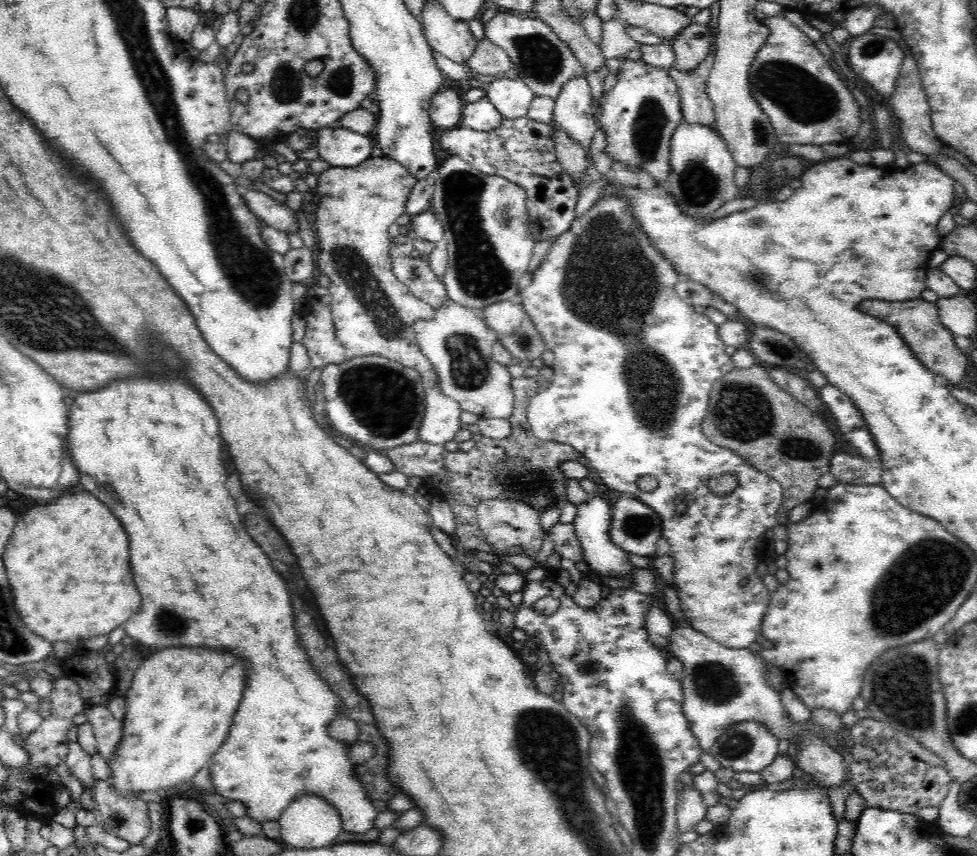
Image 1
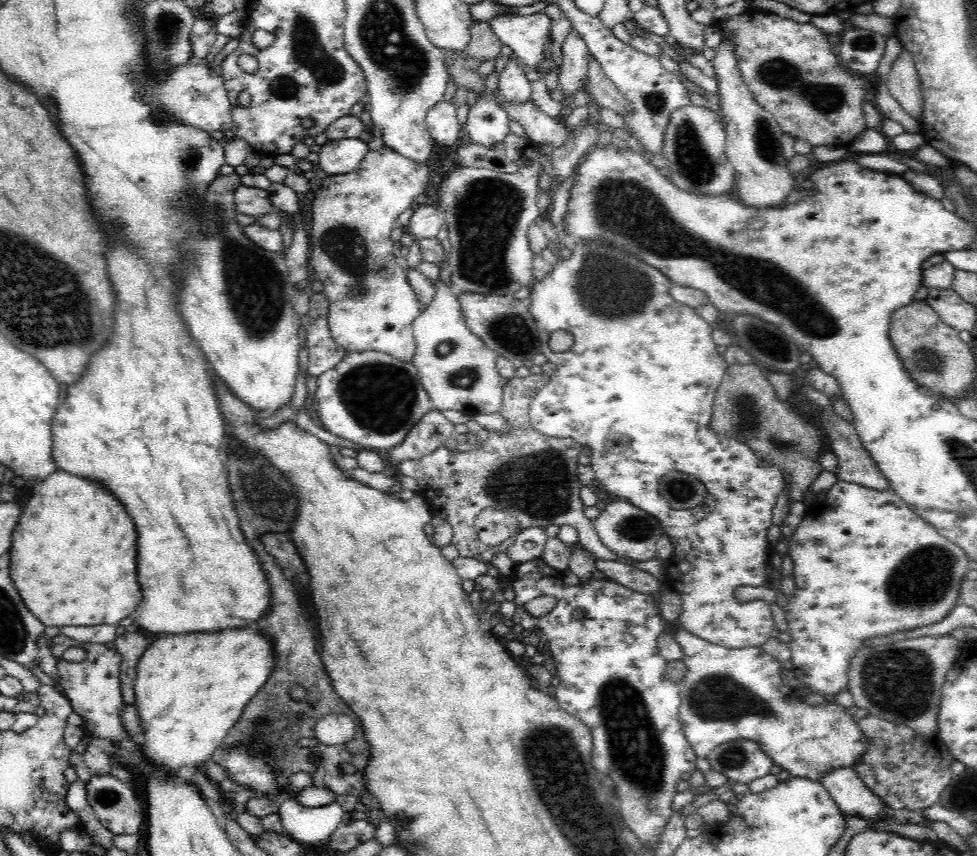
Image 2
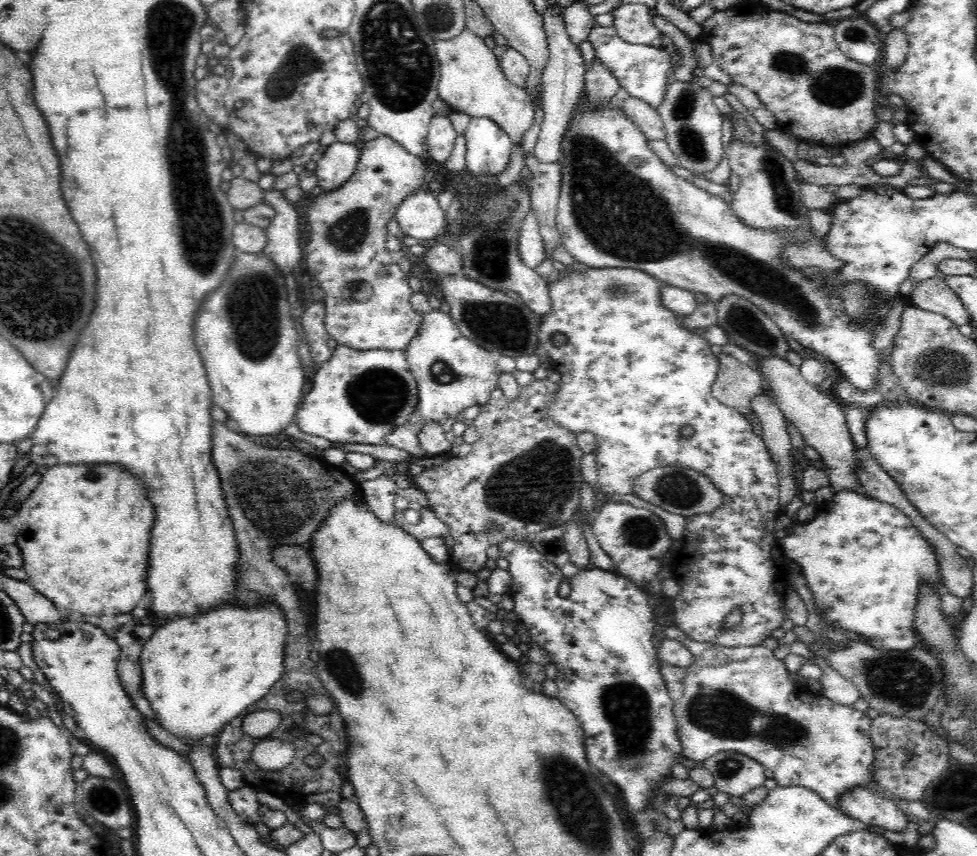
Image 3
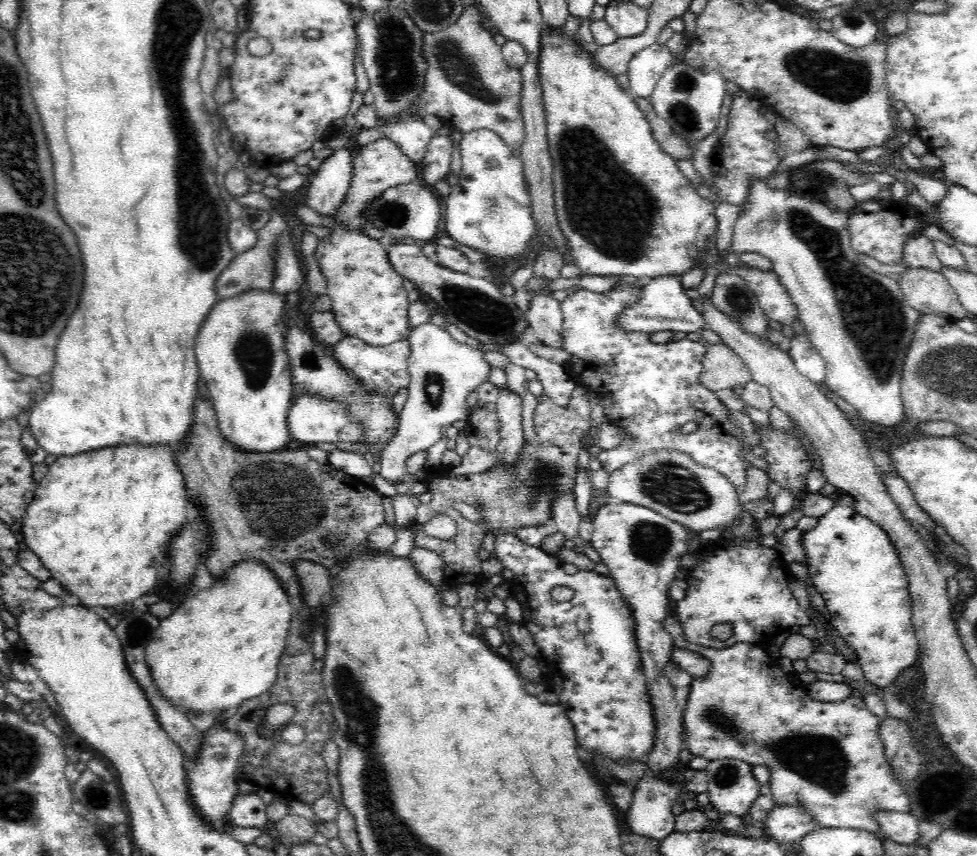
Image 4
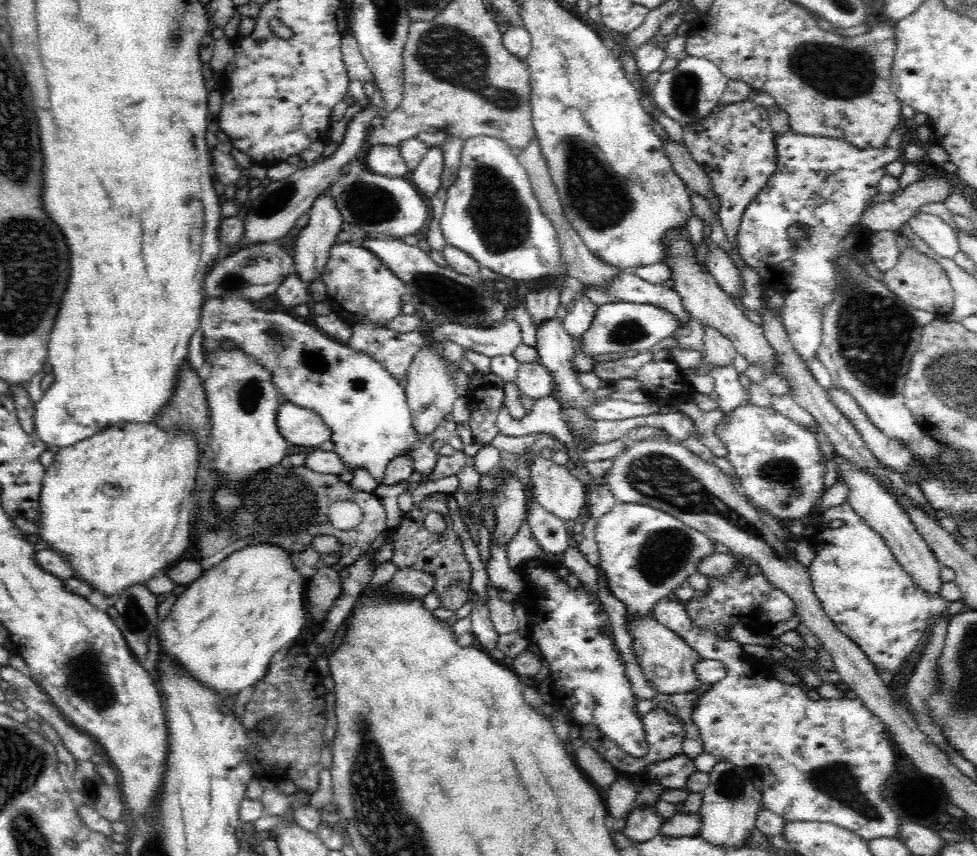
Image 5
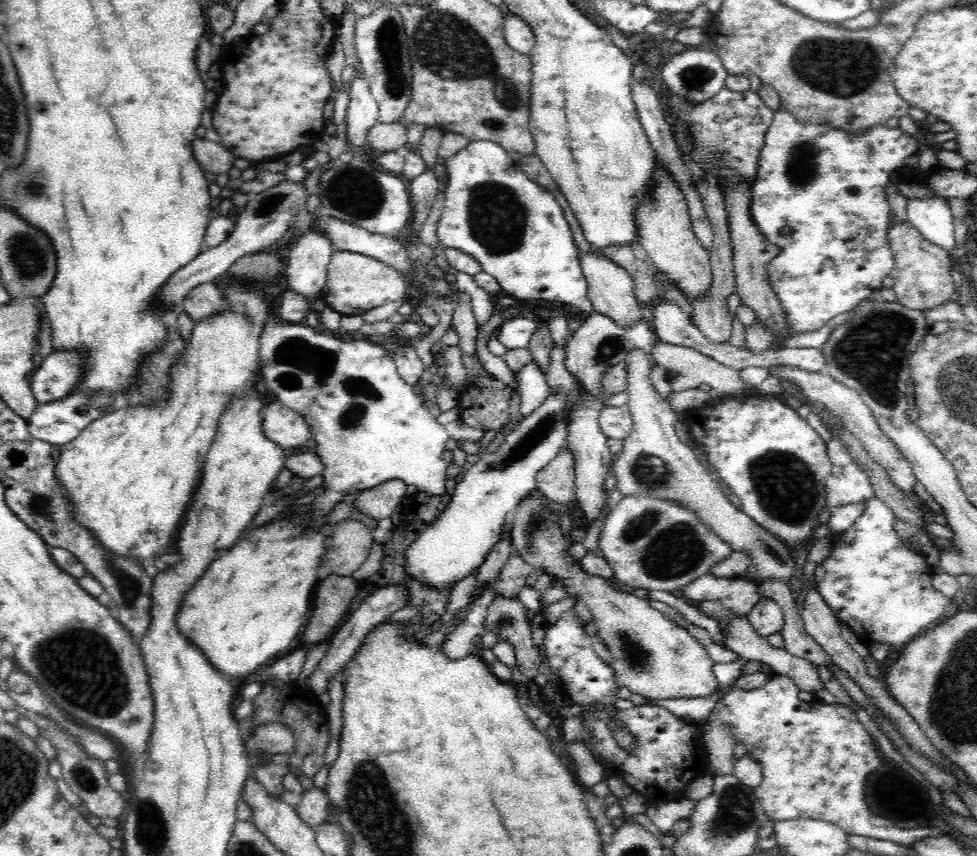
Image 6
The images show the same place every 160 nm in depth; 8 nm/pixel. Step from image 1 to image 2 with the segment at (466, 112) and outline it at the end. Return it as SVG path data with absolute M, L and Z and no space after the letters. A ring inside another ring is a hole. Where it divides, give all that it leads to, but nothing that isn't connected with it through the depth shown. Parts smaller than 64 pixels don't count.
M500 65L497 70L494 70L485 78L485 95L478 97L474 105L468 107L468 118L466 119L466 132L469 134L470 140L474 143L480 143L482 146L491 147L499 142L502 142L506 135L510 132L508 123L511 121L506 113L506 109L494 99L494 90L496 90L499 81Z

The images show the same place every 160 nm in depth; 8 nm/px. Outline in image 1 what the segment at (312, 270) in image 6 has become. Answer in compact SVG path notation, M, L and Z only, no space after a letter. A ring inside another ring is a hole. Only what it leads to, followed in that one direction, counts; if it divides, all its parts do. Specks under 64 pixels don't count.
M330 125L318 129L314 140L319 158L332 167L355 167L371 157L372 140L348 128L331 128Z

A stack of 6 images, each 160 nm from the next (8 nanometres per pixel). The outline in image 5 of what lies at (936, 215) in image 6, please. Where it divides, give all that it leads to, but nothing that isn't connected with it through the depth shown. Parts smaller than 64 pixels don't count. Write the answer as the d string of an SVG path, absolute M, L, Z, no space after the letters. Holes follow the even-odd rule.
M917 212L907 222L914 234L928 243L939 256L954 259L960 252L957 234L942 218Z

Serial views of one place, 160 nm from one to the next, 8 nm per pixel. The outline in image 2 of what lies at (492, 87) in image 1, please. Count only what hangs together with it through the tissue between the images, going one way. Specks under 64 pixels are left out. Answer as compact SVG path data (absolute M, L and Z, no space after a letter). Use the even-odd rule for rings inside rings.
M515 55L506 58L509 58L509 63L500 64L497 90L499 90L499 95L508 102L524 104L531 100L530 95L532 94L531 80L526 77L528 68L523 66Z

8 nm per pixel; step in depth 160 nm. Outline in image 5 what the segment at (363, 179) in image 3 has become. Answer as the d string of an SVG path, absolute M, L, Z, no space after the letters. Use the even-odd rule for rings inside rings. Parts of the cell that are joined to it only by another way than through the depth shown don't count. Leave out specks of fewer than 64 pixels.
M372 145L366 154L364 164L364 168L374 174L405 178L410 175L399 146ZM338 242L332 246L323 280L330 306L345 315L351 324L373 324L385 328L387 323L402 314L402 296L408 291L404 282L380 261L368 248L356 242Z

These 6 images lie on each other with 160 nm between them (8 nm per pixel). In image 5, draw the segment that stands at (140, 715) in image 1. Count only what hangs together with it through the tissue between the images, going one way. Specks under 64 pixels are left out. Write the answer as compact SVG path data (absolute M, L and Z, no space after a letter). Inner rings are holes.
M260 544L260 546L248 546L248 548L242 548L238 552L234 552L232 556L228 556L224 562L220 562L216 568L208 570L202 578L198 578L196 582L190 584L190 588L178 598L178 602L174 604L172 612L162 620L162 624L158 626L158 640L160 643L161 652L165 654L165 658L171 662L171 664L179 664L183 670L189 672L192 678L199 680L200 684L205 684L206 688L210 691L218 693L222 696L228 696L230 694L238 695L244 688L250 688L254 686L256 682L260 682L268 668L270 666L270 660L282 646L290 646L291 643L300 636L302 626L307 615L306 609L306 583L307 579L302 577L296 569L296 566L292 563L290 554L287 550L280 548L279 546L270 546L270 544Z

